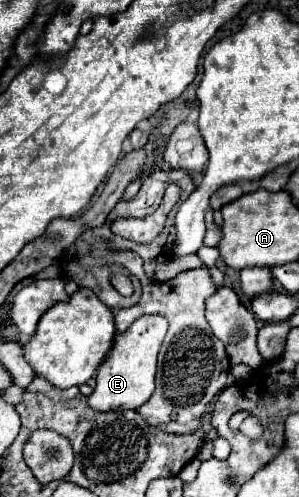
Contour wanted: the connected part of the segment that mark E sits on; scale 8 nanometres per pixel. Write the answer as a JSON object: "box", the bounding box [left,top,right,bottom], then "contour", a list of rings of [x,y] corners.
{"box":[89,315,167,411],"contour":[[[145,315],[137,319],[127,333],[115,337],[115,345],[97,371],[97,385],[89,395],[89,405],[95,411],[127,411],[139,409],[155,389],[157,353],[167,333],[167,319],[159,315]]]}

